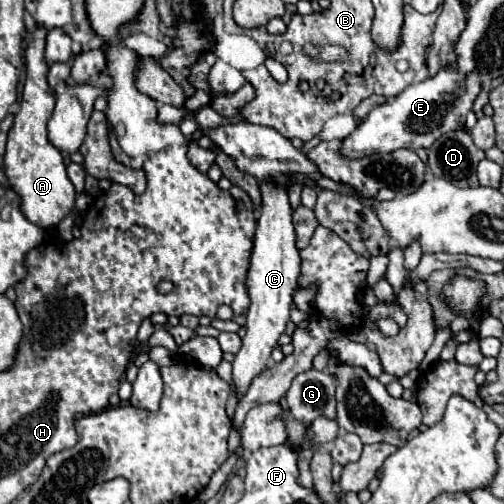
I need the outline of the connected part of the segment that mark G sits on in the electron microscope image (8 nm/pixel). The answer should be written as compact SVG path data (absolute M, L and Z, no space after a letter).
M317 369L299 373L285 395L285 403L303 425L311 425L317 415L335 419L335 379Z

